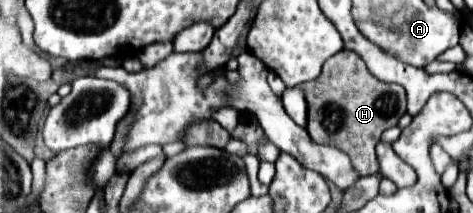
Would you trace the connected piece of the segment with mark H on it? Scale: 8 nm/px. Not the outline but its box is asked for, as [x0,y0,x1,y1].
[301,50,407,176]

